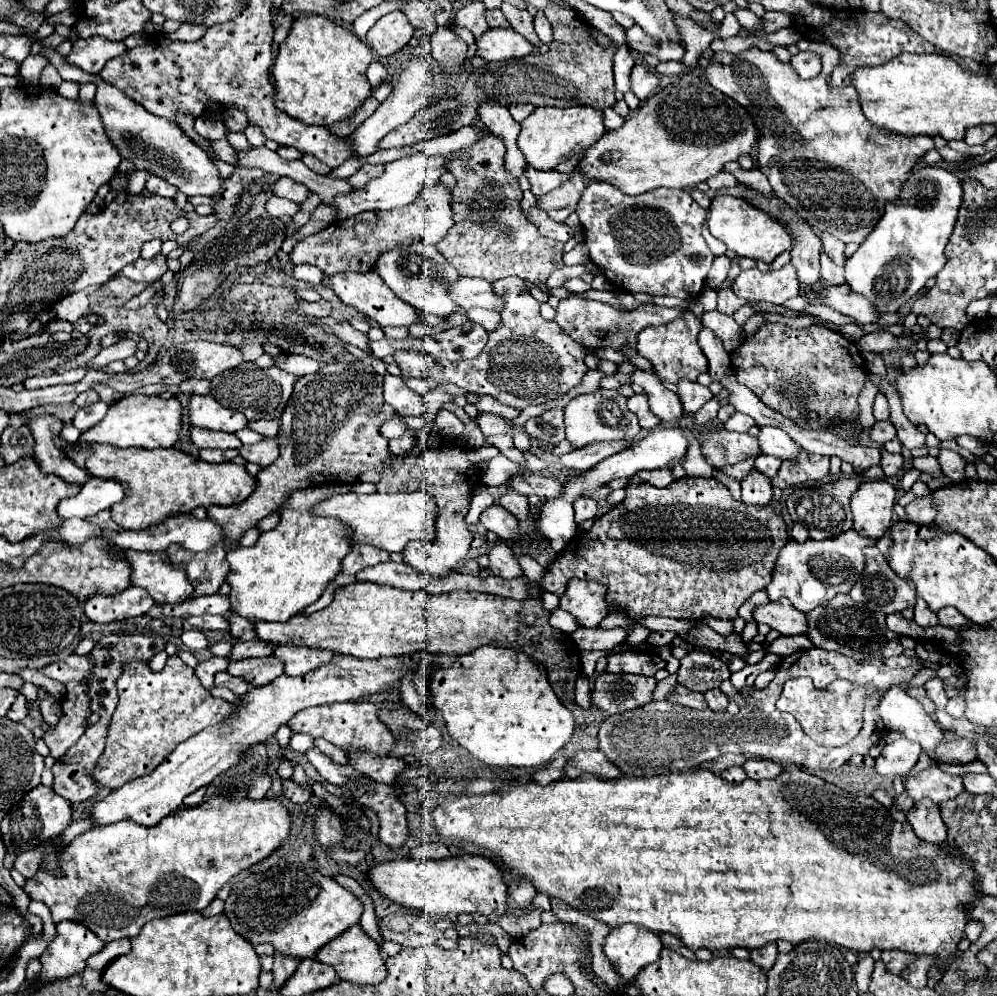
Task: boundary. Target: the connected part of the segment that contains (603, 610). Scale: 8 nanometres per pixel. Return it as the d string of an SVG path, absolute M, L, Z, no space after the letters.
M571 579L564 594L560 595L560 609L570 613L572 617L576 617L576 623L580 627L597 627L603 618L609 614L605 599L606 592L606 587L600 583Z

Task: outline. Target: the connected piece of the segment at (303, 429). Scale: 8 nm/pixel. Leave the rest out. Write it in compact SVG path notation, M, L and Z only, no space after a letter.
M352 361L352 363L330 363L318 369L312 375L304 375L296 381L292 399L288 401L288 407L282 413L280 419L280 457L264 467L256 479L258 487L256 491L242 501L240 505L230 507L208 507L206 515L208 519L216 519L220 527L224 527L224 543L236 543L240 535L244 535L248 529L252 529L260 519L272 515L280 503L288 499L288 495L296 489L304 489L310 485L334 485L334 483L378 483L380 475L384 473L384 463L392 457L392 451L388 449L388 439L380 435L380 427L384 421L392 417L392 407L388 407L382 399L382 377L374 373L368 361Z

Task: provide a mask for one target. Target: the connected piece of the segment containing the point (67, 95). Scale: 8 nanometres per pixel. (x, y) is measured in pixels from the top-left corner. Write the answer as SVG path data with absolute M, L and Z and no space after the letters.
M64 81L58 89L58 93L64 97L64 99L78 99L78 91L80 91L80 85L78 83L70 83L70 81Z

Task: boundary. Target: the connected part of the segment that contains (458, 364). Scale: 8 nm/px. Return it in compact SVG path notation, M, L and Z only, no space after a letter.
M520 277L500 279L492 283L492 289L504 299L504 307L498 311L502 323L490 333L490 341L480 357L448 361L416 349L398 349L392 357L402 369L402 377L448 381L464 391L494 397L514 409L546 403L576 387L588 371L584 365L584 347L568 339L554 321L546 321L540 315L540 303L530 293L524 293L526 285Z

